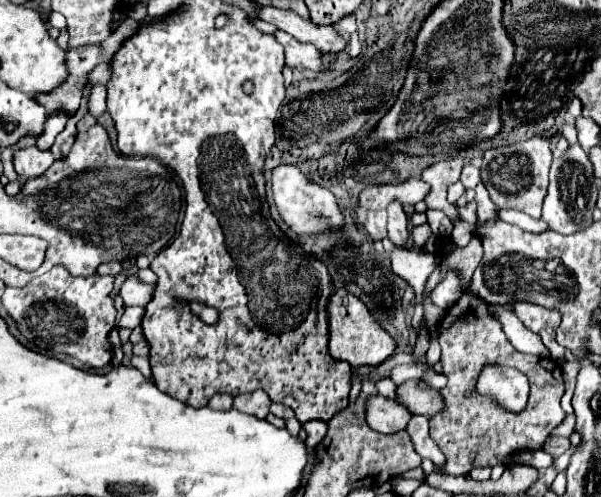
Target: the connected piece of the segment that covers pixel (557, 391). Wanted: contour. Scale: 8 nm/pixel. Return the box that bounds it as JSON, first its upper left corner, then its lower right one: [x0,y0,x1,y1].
[429,235,565,475]

